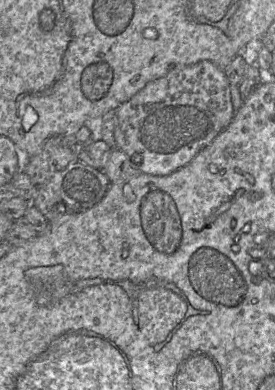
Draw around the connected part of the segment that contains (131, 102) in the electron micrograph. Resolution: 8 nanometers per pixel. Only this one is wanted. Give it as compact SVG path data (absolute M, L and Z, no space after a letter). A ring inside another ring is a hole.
M211 61L176 67L166 75L149 81L110 114L115 121L115 146L137 164L142 173L169 175L187 165L230 124L235 114L230 93L224 71Z

